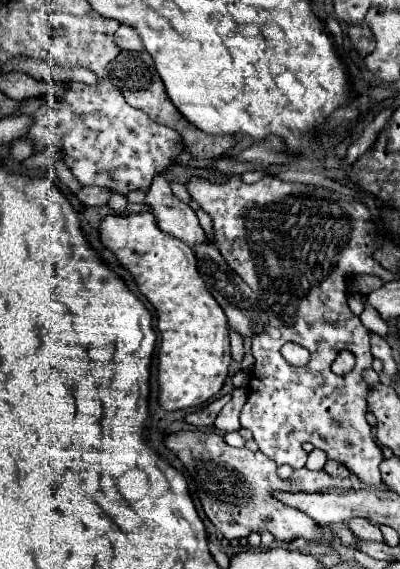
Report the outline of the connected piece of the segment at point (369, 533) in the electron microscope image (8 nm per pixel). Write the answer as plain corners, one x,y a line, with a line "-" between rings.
355,518
349,522
351,530
355,532
355,536
359,536
361,540
373,540
373,542
383,542
383,534
381,530
371,524
369,520
363,520
363,518

